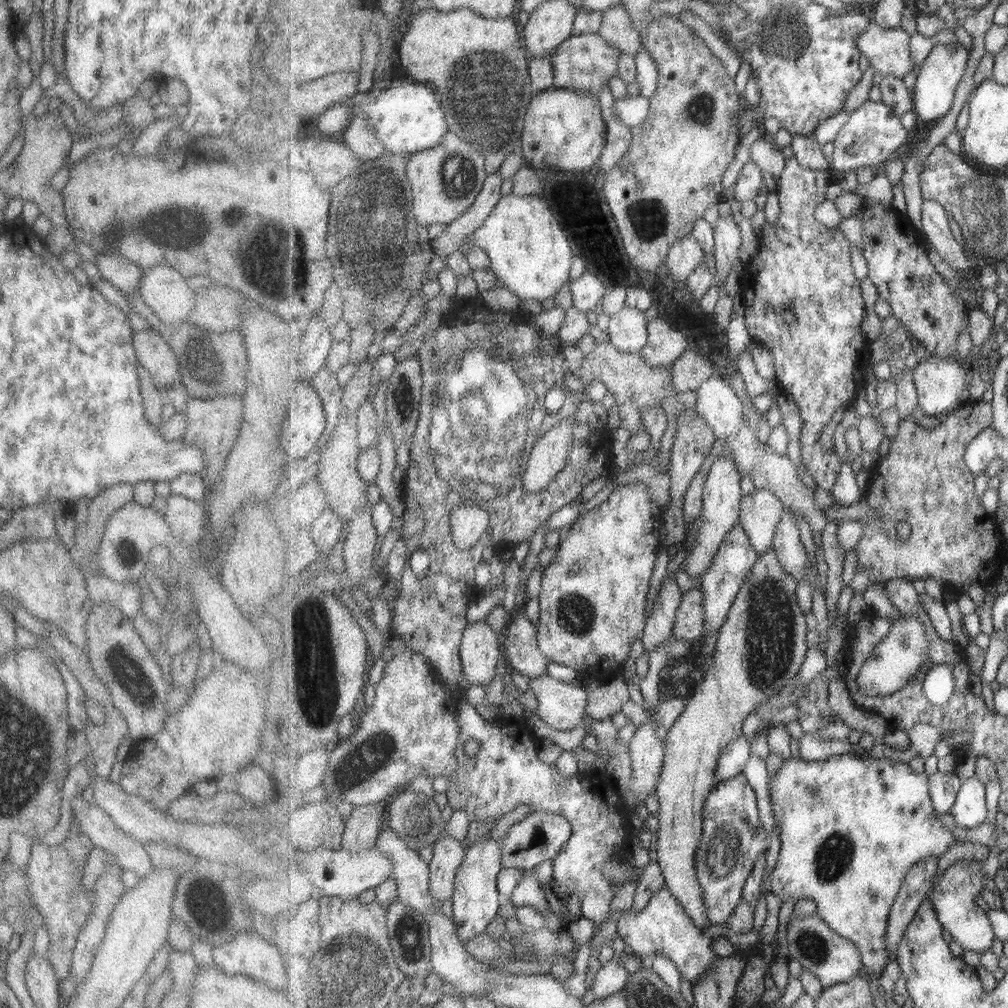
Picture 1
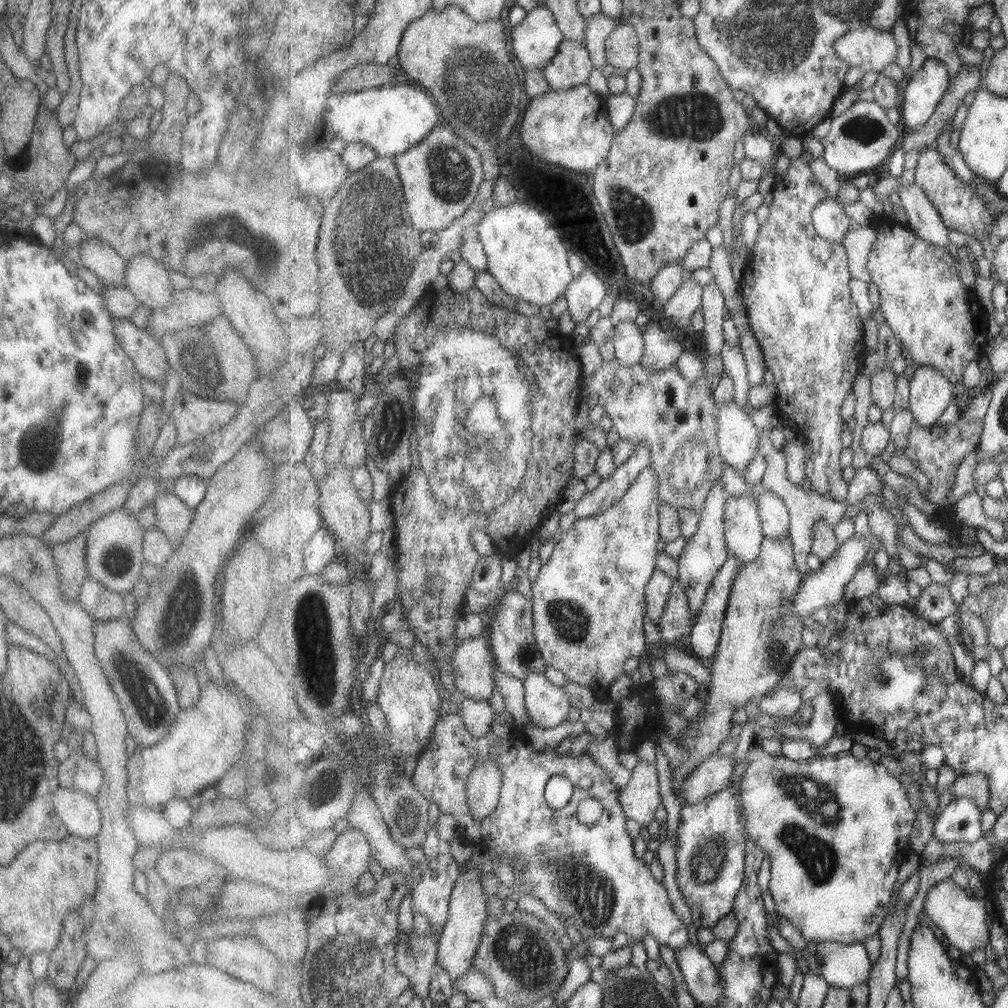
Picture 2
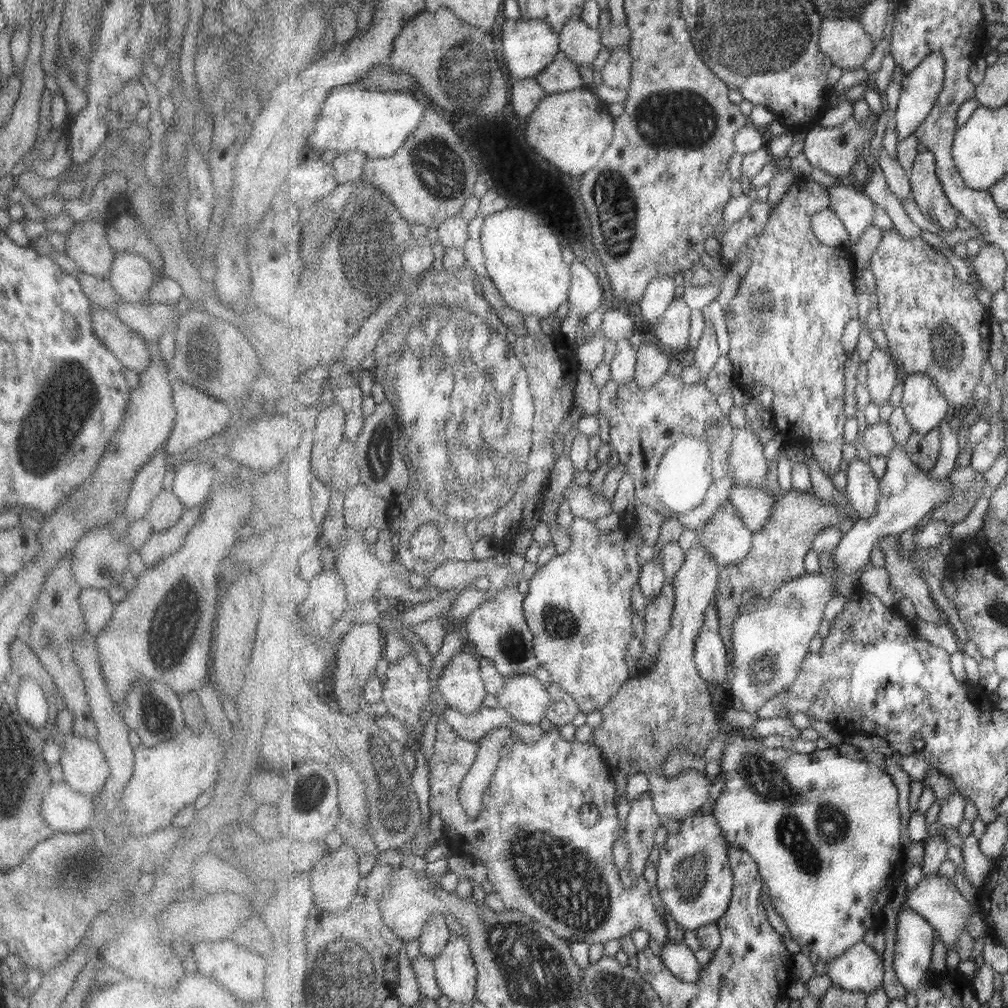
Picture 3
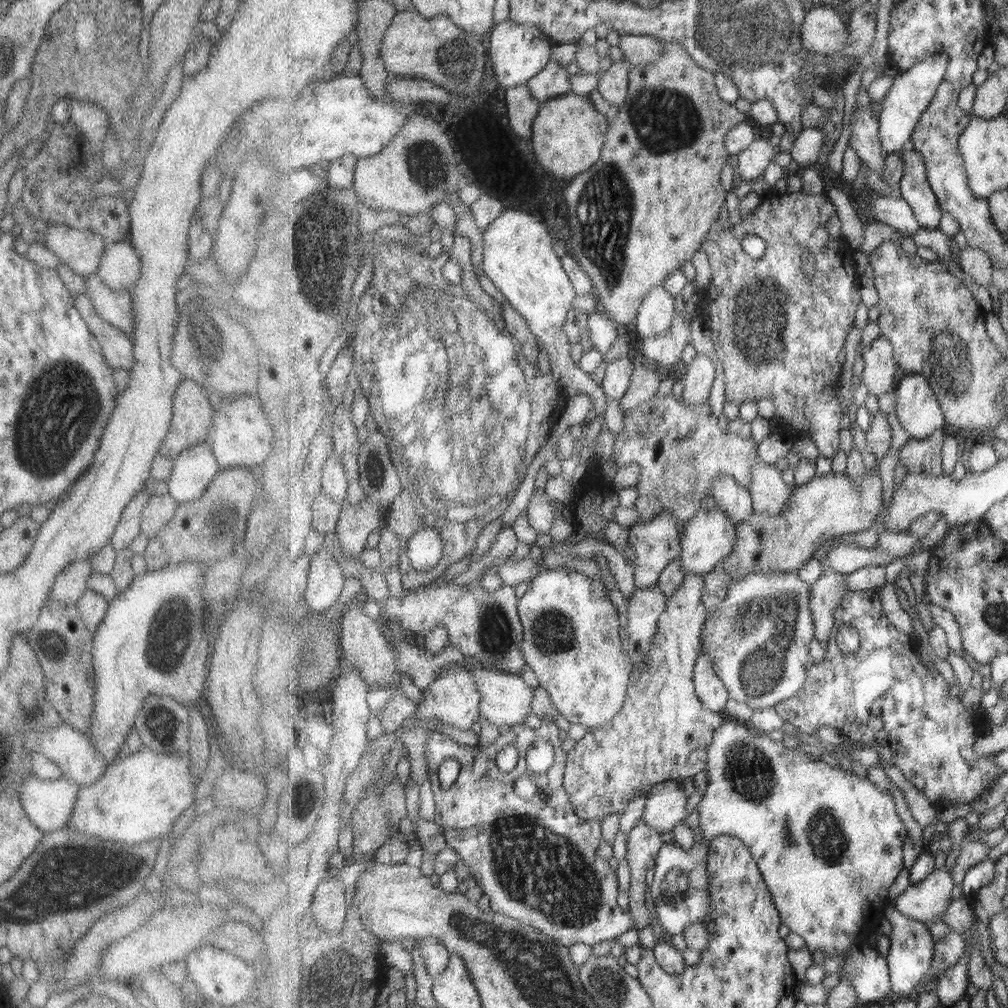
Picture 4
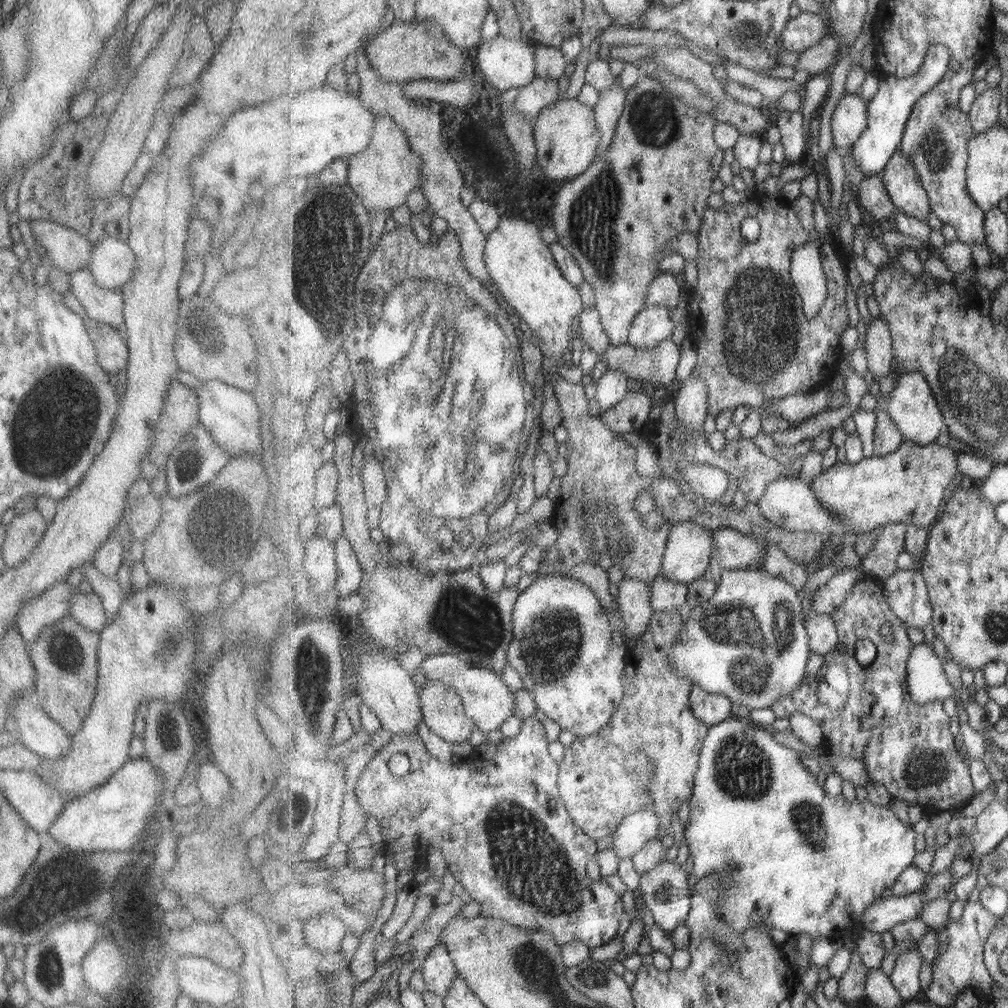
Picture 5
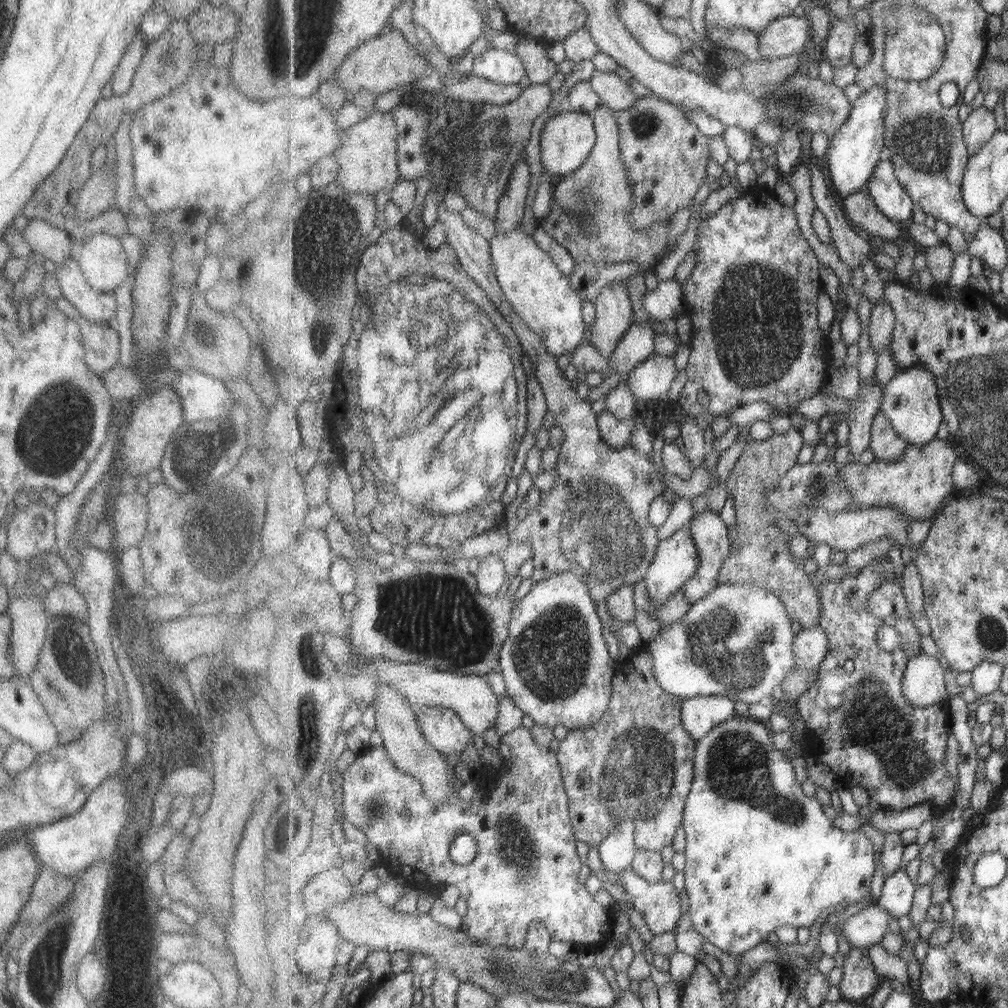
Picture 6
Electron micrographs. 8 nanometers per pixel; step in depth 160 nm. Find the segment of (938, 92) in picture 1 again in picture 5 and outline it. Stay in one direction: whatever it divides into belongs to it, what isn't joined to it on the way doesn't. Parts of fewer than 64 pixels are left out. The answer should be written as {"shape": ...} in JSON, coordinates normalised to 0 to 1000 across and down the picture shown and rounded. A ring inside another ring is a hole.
{"shape":[[[928,43],[920,49],[916,63],[910,73],[898,77],[881,74],[877,79],[872,79],[871,90],[861,99],[862,124],[853,139],[842,149],[849,163],[856,169],[857,177],[879,169],[884,157],[893,149],[896,132],[907,105],[911,103],[914,96],[920,95],[923,89],[935,84],[942,68],[943,59],[941,47]]]}

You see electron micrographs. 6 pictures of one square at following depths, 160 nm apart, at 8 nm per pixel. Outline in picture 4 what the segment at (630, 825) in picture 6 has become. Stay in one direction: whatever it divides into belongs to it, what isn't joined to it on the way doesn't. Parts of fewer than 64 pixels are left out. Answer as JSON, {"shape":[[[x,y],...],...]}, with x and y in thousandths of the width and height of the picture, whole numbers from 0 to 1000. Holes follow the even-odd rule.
{"shape":[[[671,775],[650,780],[641,791],[637,813],[656,826],[665,825],[680,812],[682,790],[678,790],[678,778]]]}

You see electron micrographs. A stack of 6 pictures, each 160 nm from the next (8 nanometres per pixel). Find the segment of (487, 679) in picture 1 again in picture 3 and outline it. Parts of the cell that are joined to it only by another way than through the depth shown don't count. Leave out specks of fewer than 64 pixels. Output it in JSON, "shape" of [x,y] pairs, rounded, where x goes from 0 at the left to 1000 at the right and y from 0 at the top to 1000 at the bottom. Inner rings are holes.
{"shape":[[[465,643],[451,648],[434,678],[442,699],[461,709],[478,704],[483,692],[484,687],[477,673],[476,654],[475,649]]]}

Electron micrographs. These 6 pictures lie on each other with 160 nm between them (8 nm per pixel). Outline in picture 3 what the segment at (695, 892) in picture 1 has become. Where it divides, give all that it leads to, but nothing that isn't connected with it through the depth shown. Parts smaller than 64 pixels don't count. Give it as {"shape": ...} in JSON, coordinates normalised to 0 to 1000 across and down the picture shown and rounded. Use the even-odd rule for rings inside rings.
{"shape":[[[783,486],[775,488],[773,496],[768,500],[766,509],[763,511],[761,518],[752,526],[748,527],[748,541],[743,552],[738,557],[732,558],[728,563],[717,563],[714,567],[712,584],[710,587],[710,602],[714,613],[714,629],[721,641],[723,649],[723,669],[727,669],[727,653],[728,649],[728,615],[736,611],[736,603],[743,596],[748,596],[749,592],[765,591],[778,577],[789,572],[796,572],[802,569],[800,564],[800,552],[806,545],[806,540],[810,536],[810,532],[821,522],[832,523],[841,514],[849,519],[854,515],[851,509],[844,510],[837,507],[832,499],[826,497],[817,497],[811,489],[795,488]]]}

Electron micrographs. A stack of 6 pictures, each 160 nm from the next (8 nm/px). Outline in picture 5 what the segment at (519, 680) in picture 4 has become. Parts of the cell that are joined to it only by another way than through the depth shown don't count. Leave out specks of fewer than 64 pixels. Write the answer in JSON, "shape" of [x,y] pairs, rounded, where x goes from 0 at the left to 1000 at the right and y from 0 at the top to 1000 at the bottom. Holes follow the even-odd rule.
{"shape":[[[451,649],[424,652],[414,665],[420,665],[426,677],[439,677],[453,685],[455,690],[459,691],[463,711],[471,716],[479,728],[494,724],[503,712],[511,710],[511,700],[513,700],[511,686],[503,681],[498,669],[486,664],[471,662],[471,660],[461,657]]]}

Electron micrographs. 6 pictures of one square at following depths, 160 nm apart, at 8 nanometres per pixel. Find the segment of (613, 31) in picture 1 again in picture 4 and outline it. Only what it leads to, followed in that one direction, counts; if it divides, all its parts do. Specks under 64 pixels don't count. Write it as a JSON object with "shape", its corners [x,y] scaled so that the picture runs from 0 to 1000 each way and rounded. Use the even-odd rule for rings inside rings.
{"shape":[[[618,59],[607,63],[605,67],[596,73],[593,90],[613,109],[624,97],[625,69],[628,64]]]}

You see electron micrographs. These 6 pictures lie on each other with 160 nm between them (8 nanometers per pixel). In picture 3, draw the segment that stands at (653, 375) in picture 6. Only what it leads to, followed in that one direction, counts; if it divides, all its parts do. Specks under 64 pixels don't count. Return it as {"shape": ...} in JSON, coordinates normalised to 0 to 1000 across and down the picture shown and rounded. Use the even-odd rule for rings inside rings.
{"shape":[[[673,296],[662,308],[659,314],[647,322],[651,339],[661,347],[675,353],[683,345],[686,331],[686,306]]]}

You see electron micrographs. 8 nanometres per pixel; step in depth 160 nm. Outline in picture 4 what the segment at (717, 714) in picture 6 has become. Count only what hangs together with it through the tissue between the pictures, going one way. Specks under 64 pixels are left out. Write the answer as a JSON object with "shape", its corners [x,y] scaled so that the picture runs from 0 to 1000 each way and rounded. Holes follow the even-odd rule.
{"shape":[[[697,645],[689,659],[688,677],[697,701],[714,708],[719,707],[719,698],[723,696],[724,687],[719,678],[711,672],[705,652]]]}

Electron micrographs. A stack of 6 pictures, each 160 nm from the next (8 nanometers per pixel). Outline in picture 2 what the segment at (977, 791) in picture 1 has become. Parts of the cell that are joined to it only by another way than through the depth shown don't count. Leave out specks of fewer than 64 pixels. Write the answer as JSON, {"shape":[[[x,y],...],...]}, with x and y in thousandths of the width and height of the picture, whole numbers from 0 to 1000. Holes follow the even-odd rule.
{"shape":[[[962,790],[947,793],[933,803],[926,828],[932,835],[969,835],[975,829],[970,797]]]}

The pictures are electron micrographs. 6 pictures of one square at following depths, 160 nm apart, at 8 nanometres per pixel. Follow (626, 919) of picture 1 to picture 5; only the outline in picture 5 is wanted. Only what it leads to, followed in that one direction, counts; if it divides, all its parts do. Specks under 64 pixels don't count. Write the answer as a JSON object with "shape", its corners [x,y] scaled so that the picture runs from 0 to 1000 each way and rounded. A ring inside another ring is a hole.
{"shape":[[[528,711],[519,714],[518,718],[519,720],[517,721],[517,726],[515,726],[515,728],[511,731],[501,732],[501,734],[497,736],[497,739],[494,741],[492,747],[489,748],[489,750],[485,750],[483,752],[481,752],[480,750],[478,750],[477,752],[467,752],[467,754],[463,754],[463,756],[455,755],[455,758],[453,759],[451,759],[451,757],[439,757],[434,752],[428,750],[428,748],[426,748],[426,744],[422,742],[422,738],[420,738],[420,734],[418,734],[413,726],[407,726],[407,728],[399,728],[398,730],[391,729],[389,730],[389,735],[384,740],[381,740],[362,761],[362,765],[359,766],[358,773],[356,773],[356,776],[354,777],[352,791],[363,809],[368,810],[368,812],[372,812],[372,813],[375,814],[376,819],[381,821],[381,824],[379,825],[379,829],[381,829],[380,835],[381,838],[385,840],[386,845],[395,846],[400,845],[401,843],[408,843],[408,841],[413,844],[417,839],[422,840],[426,844],[428,843],[428,839],[437,841],[438,846],[441,851],[442,859],[444,863],[449,867],[451,873],[453,873],[461,881],[461,885],[463,886],[463,888],[472,895],[475,895],[476,899],[478,900],[475,907],[476,909],[488,910],[493,913],[506,916],[509,919],[515,919],[517,922],[521,923],[536,923],[541,924],[542,926],[547,926],[551,930],[551,933],[554,935],[554,937],[557,938],[563,937],[563,935],[566,935],[567,933],[576,933],[576,935],[579,935],[587,941],[592,940],[592,938],[598,938],[598,937],[604,937],[608,932],[611,931],[611,927],[612,925],[614,925],[614,917],[616,917],[616,911],[620,909],[620,899],[618,899],[618,893],[616,893],[616,889],[612,889],[612,887],[604,880],[604,877],[602,877],[602,875],[600,874],[600,871],[596,871],[592,873],[592,875],[588,876],[588,873],[584,872],[584,869],[582,869],[582,857],[584,857],[584,855],[588,853],[588,849],[590,849],[590,837],[592,837],[592,833],[588,833],[586,831],[586,828],[582,827],[581,824],[578,823],[577,820],[569,814],[569,812],[565,809],[565,805],[563,804],[562,797],[560,796],[554,782],[555,766],[557,766],[556,757],[551,756],[551,754],[547,752],[547,748],[545,748],[545,736],[543,735],[543,732],[541,732],[541,728],[543,728],[543,726],[541,726],[539,718],[537,718],[537,715],[531,714],[531,712]],[[394,746],[403,748],[403,750],[407,754],[407,765],[403,768],[403,770],[400,770],[398,772],[392,770],[392,768],[388,768],[388,764],[386,764],[386,756],[388,756],[388,750],[390,750],[390,748],[394,748]],[[537,790],[543,790],[543,796],[536,796],[535,792],[537,792]],[[417,795],[419,795],[419,797],[416,797]],[[561,865],[563,865],[563,867],[561,867]]]}

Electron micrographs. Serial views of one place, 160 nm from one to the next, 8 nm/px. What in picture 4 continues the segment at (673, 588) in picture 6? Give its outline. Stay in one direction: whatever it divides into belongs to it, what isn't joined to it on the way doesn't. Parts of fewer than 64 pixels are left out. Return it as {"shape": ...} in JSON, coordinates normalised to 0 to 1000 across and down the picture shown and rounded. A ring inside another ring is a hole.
{"shape":[[[707,504],[704,507],[695,506],[688,514],[678,520],[677,550],[673,557],[677,560],[680,569],[704,568],[719,553],[722,553],[732,537],[731,519],[720,510],[720,506]]]}

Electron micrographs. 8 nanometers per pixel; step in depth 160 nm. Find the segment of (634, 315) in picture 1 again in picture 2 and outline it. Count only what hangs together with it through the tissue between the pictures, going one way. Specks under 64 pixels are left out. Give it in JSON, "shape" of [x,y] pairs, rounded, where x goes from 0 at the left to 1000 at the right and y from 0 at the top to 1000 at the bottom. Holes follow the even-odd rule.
{"shape":[[[621,317],[608,323],[609,332],[606,334],[611,354],[614,355],[615,360],[618,363],[626,363],[636,359],[639,352],[639,324],[633,323],[629,317]]]}

